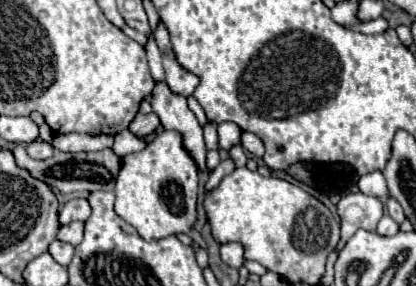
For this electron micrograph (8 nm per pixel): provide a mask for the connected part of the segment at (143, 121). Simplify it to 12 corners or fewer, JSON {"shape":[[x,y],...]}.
{"shape":[[138,113],[128,127],[136,137],[158,129],[156,113]]}

